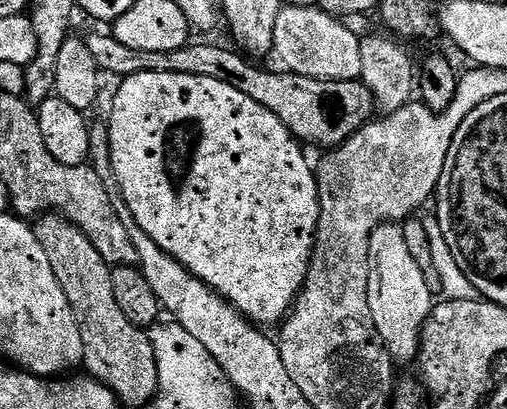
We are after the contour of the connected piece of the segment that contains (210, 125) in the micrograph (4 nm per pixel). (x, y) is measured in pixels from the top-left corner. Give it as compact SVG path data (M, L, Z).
M148 71L121 78L119 85L122 86L114 93L114 106L110 109L108 120L111 171L122 192L120 200L134 216L135 224L151 237L153 243L175 257L193 277L199 277L208 288L216 290L229 305L245 315L247 321L253 321L259 327L277 326L294 308L294 301L306 281L320 215L318 178L312 165L306 162L298 138L293 137L288 127L284 127L284 123L280 123L268 107L260 107L260 103L256 103L256 99L248 99L244 91L236 91L236 87L228 87L228 83L220 83L217 79L204 79L187 73Z

